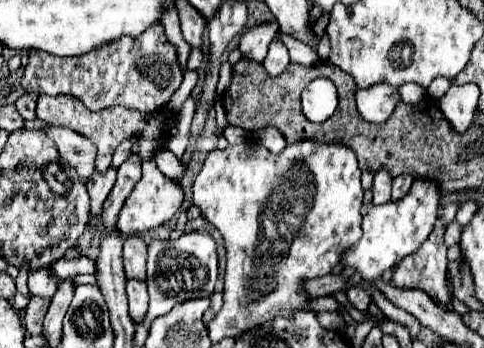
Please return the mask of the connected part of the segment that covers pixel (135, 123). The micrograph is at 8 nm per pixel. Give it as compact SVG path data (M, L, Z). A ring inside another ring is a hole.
M39 95L37 99L37 117L51 123L51 125L61 125L61 127L69 127L77 133L81 133L83 137L91 139L97 147L97 159L95 159L95 167L97 171L105 171L111 165L111 155L115 151L115 147L131 137L153 137L153 139L165 139L169 137L169 113L167 111L155 111L155 113L139 113L133 109L125 109L125 107L107 107L100 111L91 111L87 109L79 99L71 97L71 95Z

